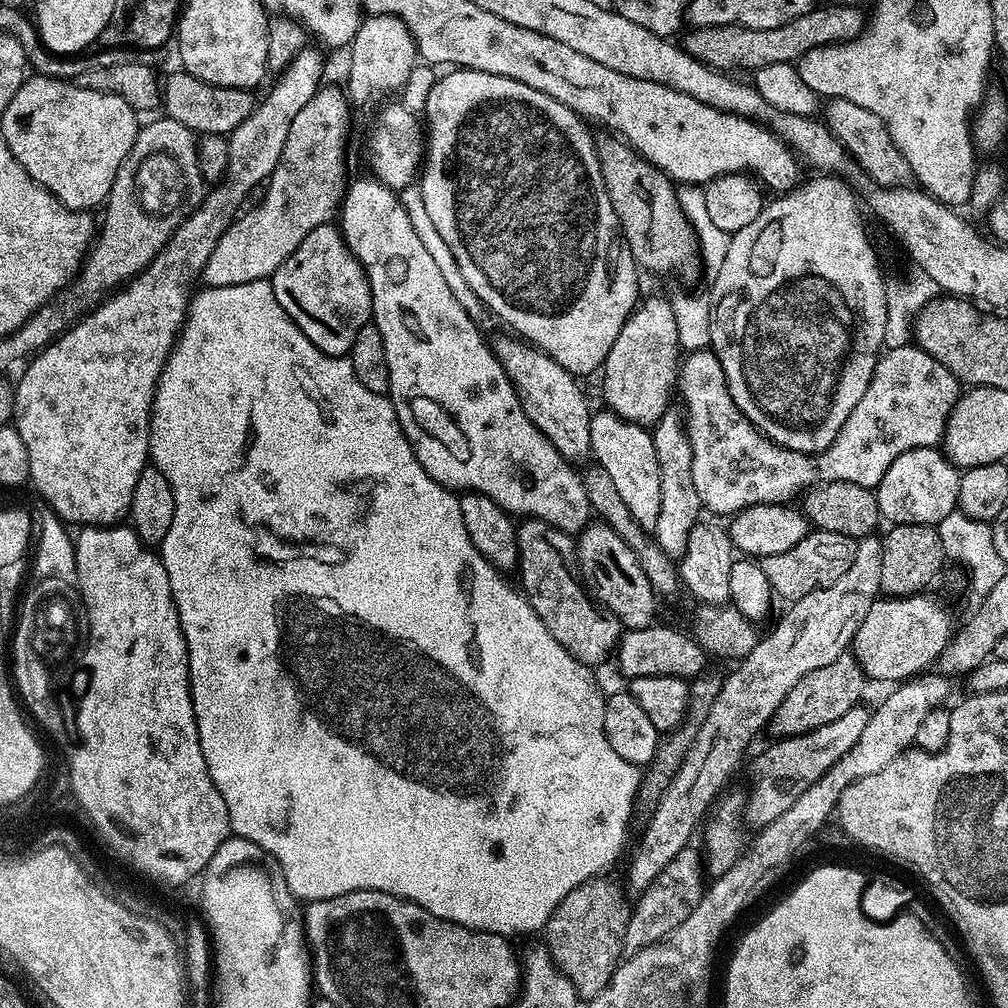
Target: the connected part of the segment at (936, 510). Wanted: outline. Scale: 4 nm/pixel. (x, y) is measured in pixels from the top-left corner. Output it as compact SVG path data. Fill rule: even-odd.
M915 448L899 455L875 489L881 517L891 525L935 527L957 509L959 469L937 448Z

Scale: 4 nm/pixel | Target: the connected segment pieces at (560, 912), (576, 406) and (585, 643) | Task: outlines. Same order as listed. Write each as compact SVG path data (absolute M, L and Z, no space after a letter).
M597 878L571 891L548 920L544 929L545 945L552 960L570 978L581 1001L597 997L616 973L624 954L624 932L629 915L629 905L626 906L619 886L608 878Z
M513 340L504 341L497 355L504 372L518 394L523 413L542 431L542 434L565 460L572 464L588 458L590 448L590 410L586 396L580 388L577 377L572 376L564 367L558 366L544 352L535 350L527 343Z
M525 519L516 529L518 538L518 573L523 595L542 618L546 630L578 662L597 666L615 653L620 643L622 625L609 608L604 607L578 579L580 563L576 557L576 540L541 520Z

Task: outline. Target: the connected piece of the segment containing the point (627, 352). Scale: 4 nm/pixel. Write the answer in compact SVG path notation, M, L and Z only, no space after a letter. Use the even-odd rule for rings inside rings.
M666 295L648 296L637 303L636 308L626 318L622 330L618 330L618 338L614 338L614 346L610 346L610 354L606 354L602 377L604 376L604 400L607 411L618 414L626 422L640 424L643 428L651 429L670 410L668 404L674 400L678 388L678 373L682 363L682 349L678 342L678 325L674 322L672 301Z

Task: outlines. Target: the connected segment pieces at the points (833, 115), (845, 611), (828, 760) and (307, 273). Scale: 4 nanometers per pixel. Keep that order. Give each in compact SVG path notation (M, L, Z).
M829 99L823 109L822 116L830 131L844 145L845 153L852 155L853 152L861 166L868 171L873 185L900 186L907 181L904 179L909 179L910 169L906 158L902 156L898 146L894 144L894 138L890 138L890 130L886 130L882 118L878 118L878 114L866 110L866 106L856 105L855 102Z
M879 535L861 536L856 540L856 553L854 562L850 564L850 570L825 588L814 590L806 594L806 598L798 598L787 605L788 609L780 616L780 621L772 628L769 636L764 635L757 641L754 650L743 660L735 665L732 673L728 672L724 677L724 685L718 693L706 720L696 732L692 747L685 754L684 761L676 771L668 788L656 800L652 809L652 817L648 820L648 826L640 840L640 846L633 858L628 870L628 884L636 894L644 893L662 870L670 866L670 862L681 852L683 848L693 843L692 835L697 835L702 821L709 815L710 809L717 803L718 797L725 791L728 779L736 772L736 767L744 760L752 739L760 731L769 727L772 715L782 706L786 694L806 678L806 674L819 670L821 666L830 666L834 658L838 658L843 652L849 651L852 646L854 634L858 634L858 626L862 626L862 618L870 614L870 606L881 595L882 589L882 550L884 542Z
M864 706L851 708L842 718L834 718L834 722L826 722L826 726L818 726L818 730L810 730L801 736L785 736L777 739L776 744L769 746L764 757L756 764L756 781L752 784L752 793L746 796L746 820L749 825L756 824L757 829L766 827L770 822L782 818L810 786L830 770L830 766L838 763L849 750L862 738L870 719L869 709Z
M329 222L311 230L302 244L280 266L270 277L270 283L274 290L274 298L286 310L286 314L296 323L298 330L331 356L347 357L354 346L354 338L358 338L358 330L366 326L372 320L372 291L370 282L364 273L364 267L352 256L352 252L346 246L344 237L335 223Z

